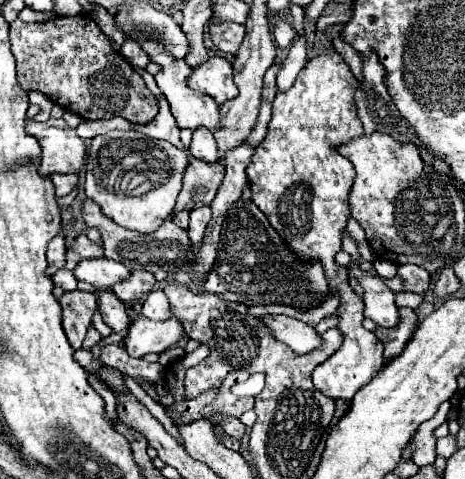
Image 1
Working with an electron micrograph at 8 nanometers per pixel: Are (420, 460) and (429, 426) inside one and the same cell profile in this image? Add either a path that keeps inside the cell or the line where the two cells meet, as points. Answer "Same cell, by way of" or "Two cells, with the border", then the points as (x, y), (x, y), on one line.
Same cell, by way of (429, 444)

